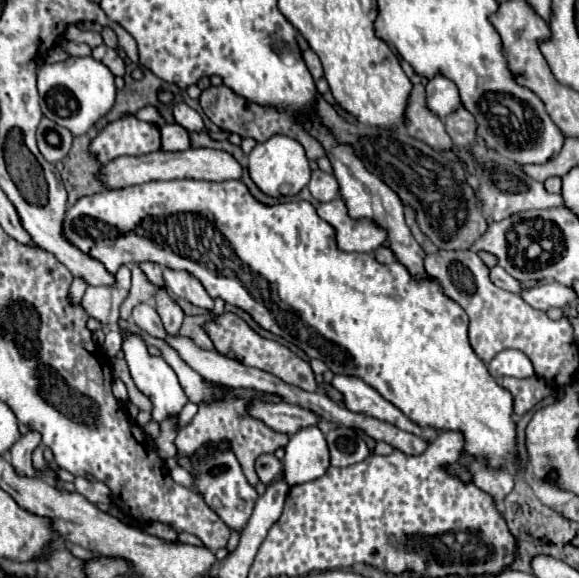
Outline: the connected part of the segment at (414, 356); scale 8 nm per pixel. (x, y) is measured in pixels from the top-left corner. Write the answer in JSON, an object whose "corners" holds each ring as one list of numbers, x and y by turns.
{"corners":[[196,179,148,181,142,185,124,187,124,189,110,189,110,191,104,191,100,195,94,195,94,197,78,199,72,207,68,207,68,211,64,215,62,235,66,237,66,241,70,241,82,253,100,261,108,269,108,273,116,273,120,265,142,263,142,261,154,261,154,263,158,263,162,267,170,267,170,269,184,269,188,273,192,273,196,279,200,279,200,283,210,293,210,297,222,297,226,303,248,311,262,329,266,329,274,335,280,335,286,341,298,345,308,357,322,359,334,373,360,377,364,383,374,387,386,401,396,405,416,425,434,427,436,431,462,433,464,453,470,457,478,457,490,469,506,467,506,463,512,463,514,467,518,467,522,463,522,457,518,455,518,447,516,447,516,423,512,419,514,417,514,397,508,389,502,389,502,385,498,385,498,381,488,371,488,365,472,351,472,347,468,343,468,333,466,333,468,331,466,311,460,305,456,305,452,299,448,299,434,279,416,281,414,277,410,277,406,267,402,267,398,261,394,261,390,265,382,265,370,253,338,251,336,243,334,243,334,229,316,215,316,209,308,201,294,201,294,203,280,203,274,207,266,207,266,205,258,203,248,193,248,189,242,181,222,181,222,183,196,181]]}

